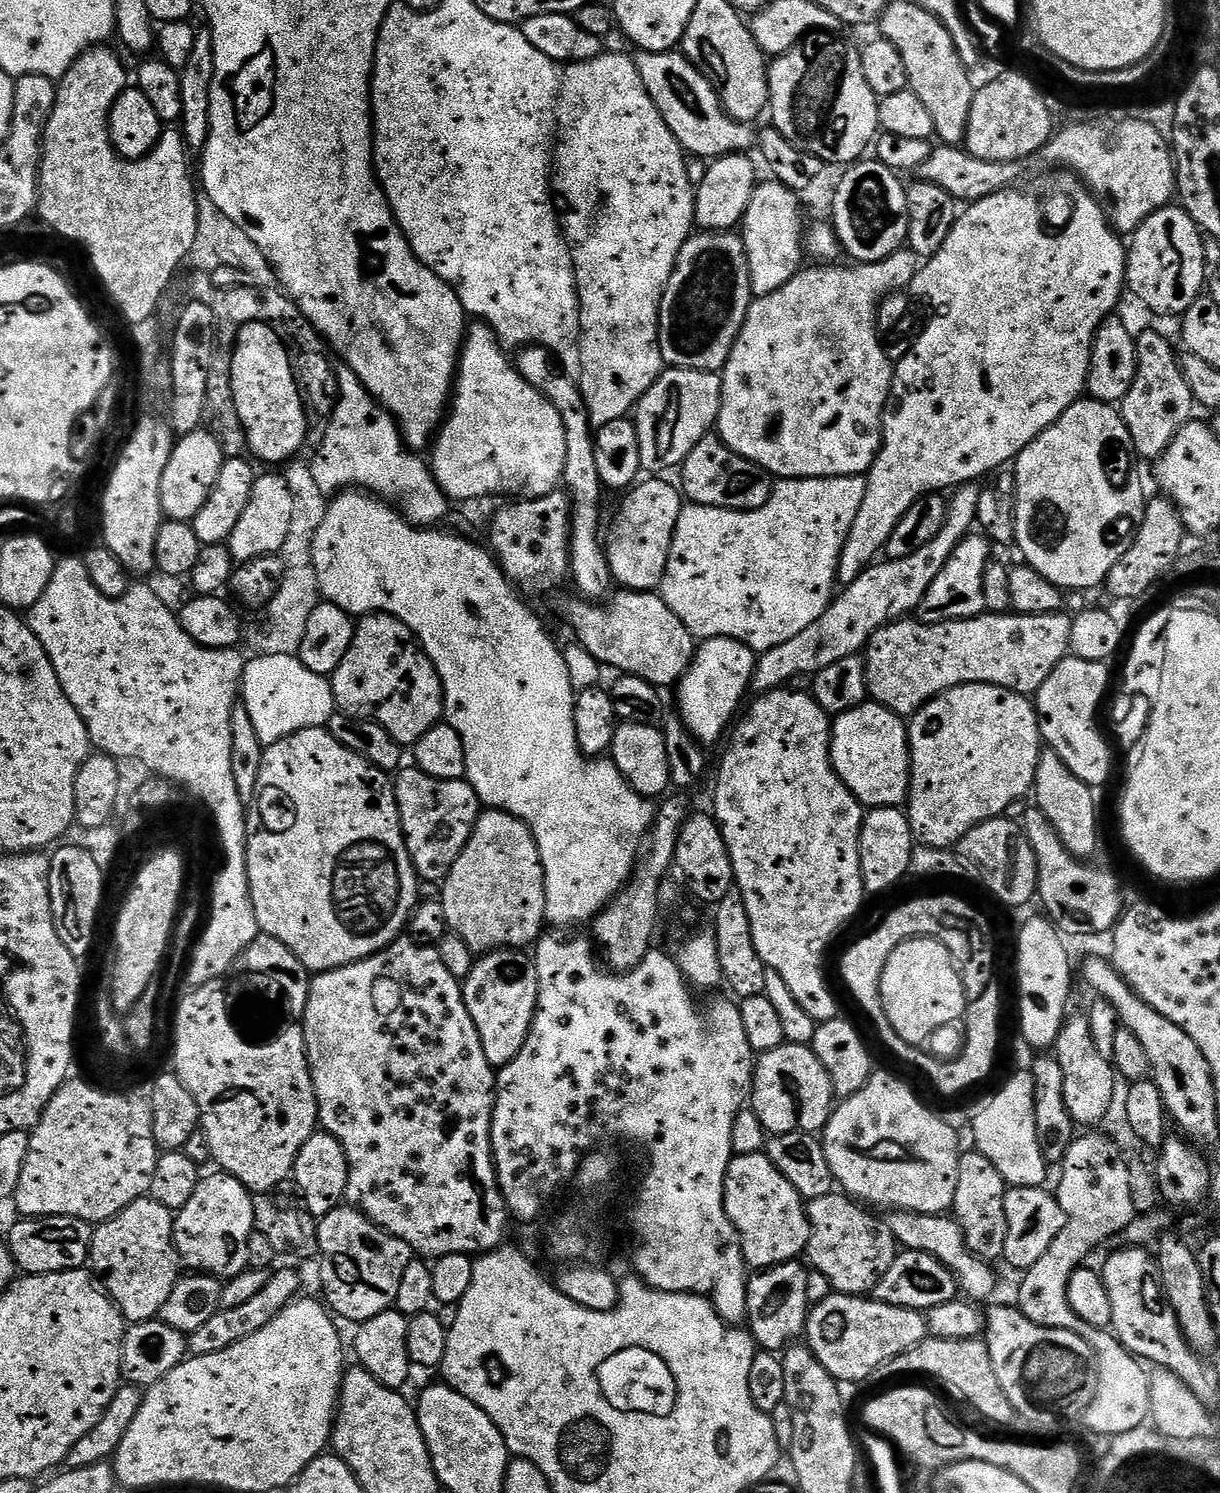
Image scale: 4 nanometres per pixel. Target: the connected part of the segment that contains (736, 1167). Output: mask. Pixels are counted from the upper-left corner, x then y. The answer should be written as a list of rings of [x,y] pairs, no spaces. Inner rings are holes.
[[[733,1155],[724,1183],[724,1205],[730,1222],[740,1235],[744,1263],[749,1269],[769,1268],[805,1255],[810,1242],[805,1201],[800,1199],[798,1190],[782,1178],[767,1155]]]

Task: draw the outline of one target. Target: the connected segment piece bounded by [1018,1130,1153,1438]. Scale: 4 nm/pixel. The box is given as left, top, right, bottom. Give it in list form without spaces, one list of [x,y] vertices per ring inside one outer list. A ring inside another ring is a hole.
[[[1092,1130],[1089,1136],[1077,1135],[1070,1150],[1062,1161],[1064,1173],[1060,1176],[1060,1185],[1054,1188],[1054,1195],[1060,1201],[1064,1211],[1062,1234],[1050,1242],[1050,1250],[1034,1262],[1021,1276],[1020,1313],[1030,1322],[1047,1328],[1070,1330],[1088,1342],[1090,1350],[1096,1355],[1098,1366],[1098,1386],[1096,1397],[1086,1416],[1088,1424],[1096,1428],[1100,1436],[1113,1438],[1142,1427],[1149,1419],[1150,1394],[1153,1392],[1150,1372],[1137,1356],[1109,1329],[1095,1328],[1090,1322],[1082,1322],[1074,1310],[1070,1310],[1068,1301],[1068,1283],[1077,1268],[1099,1244],[1110,1239],[1112,1235],[1123,1233],[1130,1222],[1138,1215],[1136,1200],[1132,1197],[1132,1172],[1120,1153],[1120,1148],[1108,1136],[1099,1136],[1099,1131]]]

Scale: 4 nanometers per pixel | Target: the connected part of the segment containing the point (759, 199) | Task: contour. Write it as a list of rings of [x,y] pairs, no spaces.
[[[757,183],[742,221],[746,258],[750,266],[750,286],[756,298],[774,294],[774,290],[786,286],[786,282],[793,280],[801,271],[800,259],[806,256],[806,212],[799,195],[785,185],[769,183]]]

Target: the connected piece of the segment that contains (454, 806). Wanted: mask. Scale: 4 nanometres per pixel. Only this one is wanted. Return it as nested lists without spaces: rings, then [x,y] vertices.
[[[415,766],[401,767],[394,783],[400,807],[400,825],[417,877],[424,882],[443,881],[458,854],[462,854],[481,814],[478,794],[469,786],[467,779],[439,780]]]

